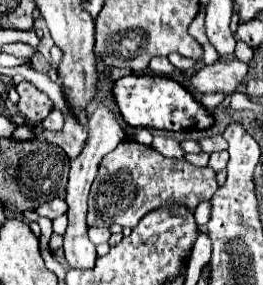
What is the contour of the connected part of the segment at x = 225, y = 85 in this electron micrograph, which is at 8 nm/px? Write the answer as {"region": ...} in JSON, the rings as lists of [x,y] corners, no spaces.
{"region":[[[217,61],[209,67],[199,69],[191,77],[191,85],[197,95],[207,95],[207,93],[233,93],[237,85],[245,79],[247,75],[247,65],[243,61],[233,61],[233,63],[223,63]]]}

